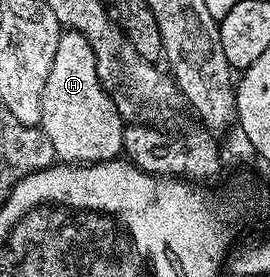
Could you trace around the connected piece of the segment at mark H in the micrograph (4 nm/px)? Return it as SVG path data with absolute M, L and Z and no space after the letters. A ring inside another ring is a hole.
M64 29L57 40L57 53L53 55L53 68L49 68L49 80L45 80L45 92L41 96L41 120L39 126L53 140L56 159L67 164L90 164L118 159L123 151L125 119L117 112L111 97L99 82L97 60L89 40L77 30Z

